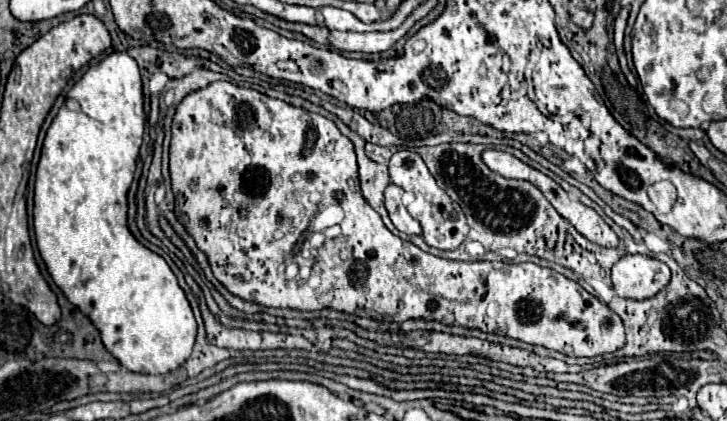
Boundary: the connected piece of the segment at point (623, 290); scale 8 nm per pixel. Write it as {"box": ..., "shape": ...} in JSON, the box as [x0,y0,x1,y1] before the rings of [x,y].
{"box":[612,254,670,300],"shape":[[[626,254],[612,268],[614,292],[622,298],[646,300],[656,296],[670,282],[670,268],[656,258]]]}

